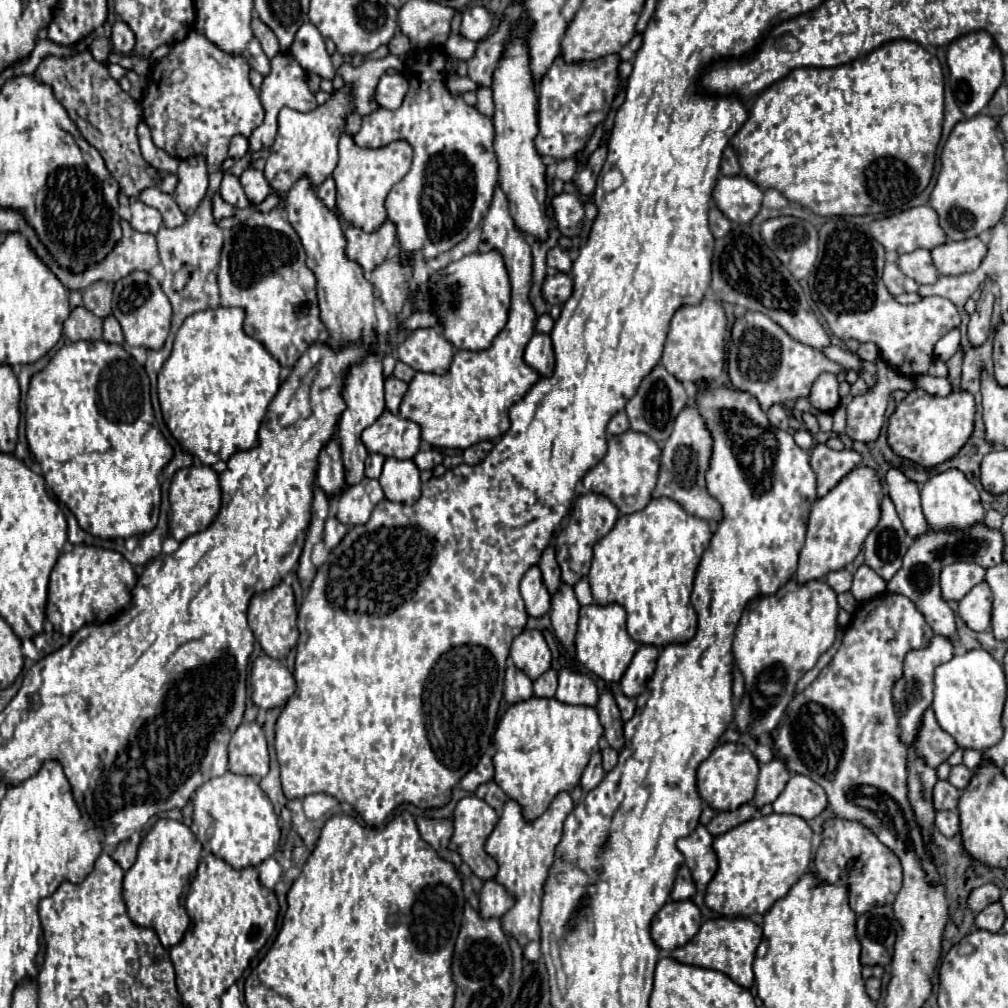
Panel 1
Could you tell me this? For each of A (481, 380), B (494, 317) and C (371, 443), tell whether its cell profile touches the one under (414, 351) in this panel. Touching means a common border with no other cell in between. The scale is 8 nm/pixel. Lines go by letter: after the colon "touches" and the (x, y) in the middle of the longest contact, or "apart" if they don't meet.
A: touches (436, 373)
B: touches (446, 339)
C: apart

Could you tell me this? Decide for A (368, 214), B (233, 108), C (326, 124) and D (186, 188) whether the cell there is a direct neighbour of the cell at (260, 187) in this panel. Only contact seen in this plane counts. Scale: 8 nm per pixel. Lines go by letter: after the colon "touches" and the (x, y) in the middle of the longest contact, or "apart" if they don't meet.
A: apart
B: apart
C: touches (268, 183)
D: apart

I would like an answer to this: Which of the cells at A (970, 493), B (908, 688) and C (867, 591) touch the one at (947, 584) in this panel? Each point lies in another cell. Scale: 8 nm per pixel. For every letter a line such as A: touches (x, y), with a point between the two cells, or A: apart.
A: apart
B: apart
C: apart

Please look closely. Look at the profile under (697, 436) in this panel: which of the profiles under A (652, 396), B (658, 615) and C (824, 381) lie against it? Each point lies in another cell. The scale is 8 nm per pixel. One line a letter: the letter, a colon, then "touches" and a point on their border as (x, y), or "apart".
A: touches (673, 424)
B: touches (684, 509)
C: apart

